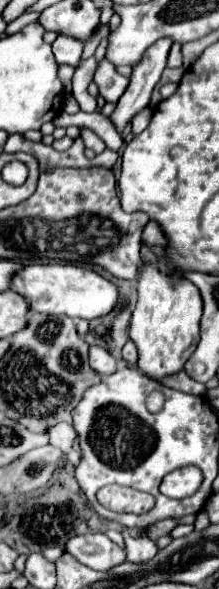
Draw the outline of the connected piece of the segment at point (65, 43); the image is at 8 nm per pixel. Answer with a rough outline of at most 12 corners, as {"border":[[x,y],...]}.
{"border":[[59,35],[53,43],[57,63],[77,67],[83,41]]}

